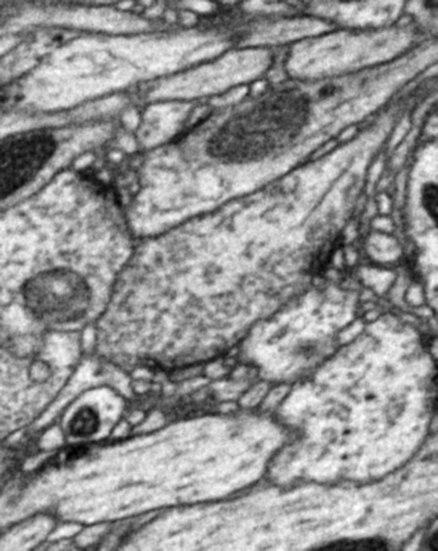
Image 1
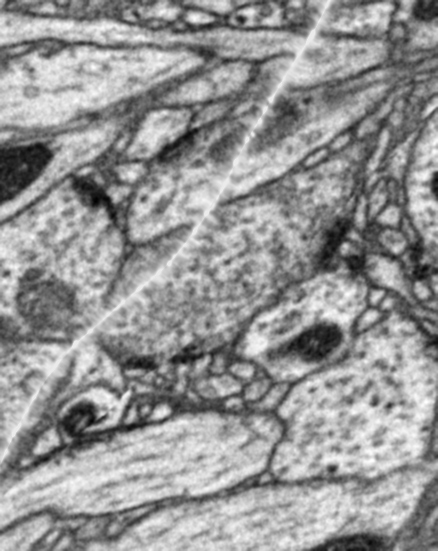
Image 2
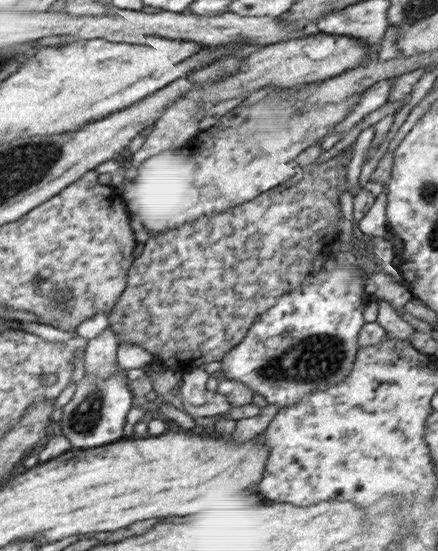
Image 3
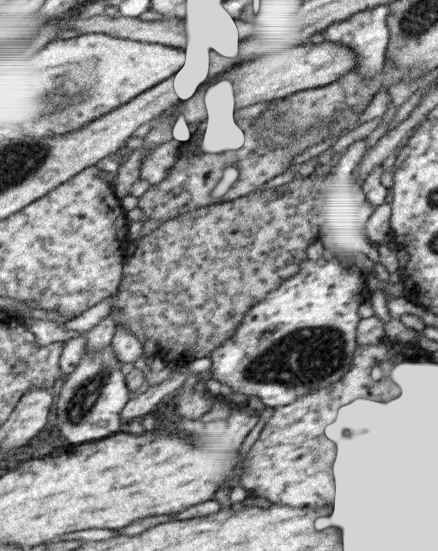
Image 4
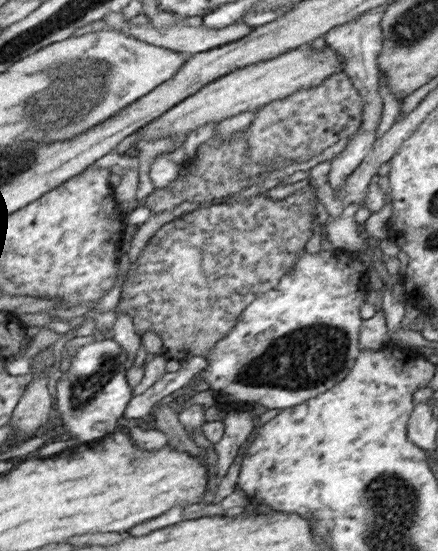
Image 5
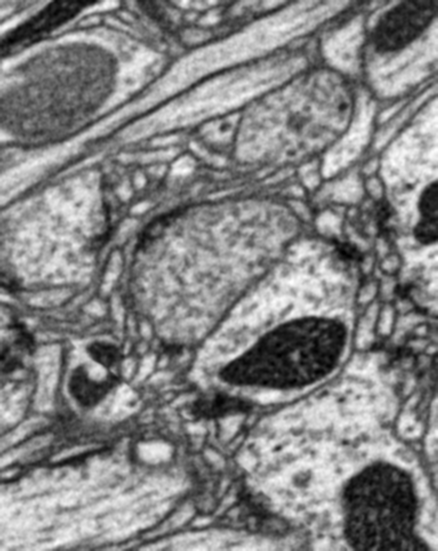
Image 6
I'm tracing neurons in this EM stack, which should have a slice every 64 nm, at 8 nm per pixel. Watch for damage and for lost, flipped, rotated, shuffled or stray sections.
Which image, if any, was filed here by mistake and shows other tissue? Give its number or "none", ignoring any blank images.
none

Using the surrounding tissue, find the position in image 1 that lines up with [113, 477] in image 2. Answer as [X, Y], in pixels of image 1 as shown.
[105, 487]

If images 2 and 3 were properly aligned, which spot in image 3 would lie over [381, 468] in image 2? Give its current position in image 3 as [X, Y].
[378, 483]

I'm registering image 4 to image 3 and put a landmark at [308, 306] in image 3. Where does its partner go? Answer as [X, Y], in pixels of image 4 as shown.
[303, 301]

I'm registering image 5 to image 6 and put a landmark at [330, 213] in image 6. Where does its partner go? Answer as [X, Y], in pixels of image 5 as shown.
[337, 218]

